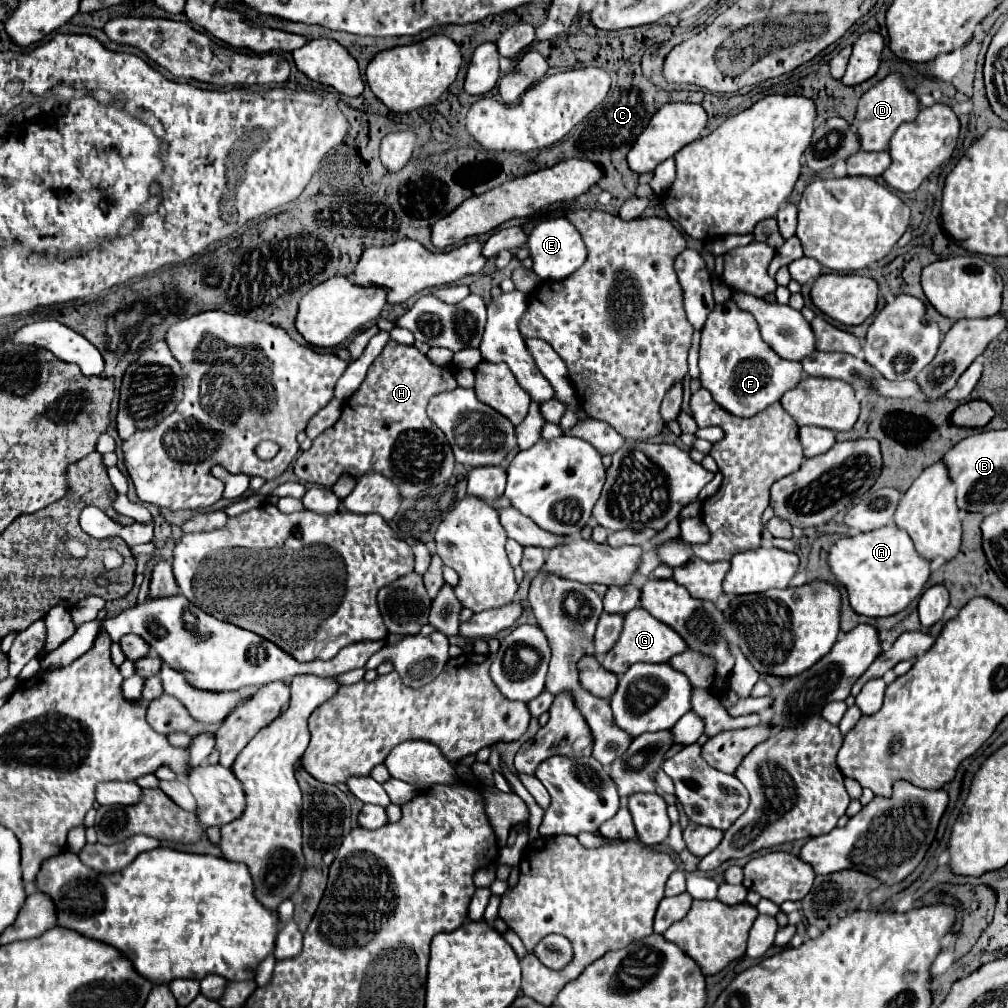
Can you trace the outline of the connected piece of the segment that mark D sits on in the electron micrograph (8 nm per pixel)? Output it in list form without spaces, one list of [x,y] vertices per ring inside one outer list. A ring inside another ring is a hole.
[[[891,73],[883,81],[879,81],[875,87],[871,87],[857,105],[857,115],[855,115],[855,125],[857,125],[857,135],[861,141],[863,151],[885,151],[889,147],[891,135],[897,131],[901,123],[913,121],[919,113],[919,103],[917,95],[911,93],[899,75]]]

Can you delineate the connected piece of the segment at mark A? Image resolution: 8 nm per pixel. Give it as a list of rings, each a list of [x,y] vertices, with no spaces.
[[[887,525],[877,531],[859,533],[855,537],[841,537],[831,545],[827,563],[831,573],[835,575],[835,581],[845,587],[851,609],[857,615],[865,617],[889,617],[903,611],[921,593],[925,581],[929,579],[929,567],[931,567],[927,559],[921,559],[921,555],[917,555],[907,531],[901,531],[897,525]]]

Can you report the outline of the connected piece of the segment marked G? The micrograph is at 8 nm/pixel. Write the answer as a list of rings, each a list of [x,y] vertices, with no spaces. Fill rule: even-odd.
[[[637,607],[637,609],[629,611],[623,617],[623,631],[621,631],[615,647],[605,657],[601,657],[601,665],[607,671],[611,671],[617,677],[621,677],[637,661],[645,661],[645,663],[667,663],[669,657],[673,657],[677,653],[683,653],[685,649],[687,649],[685,647],[685,641],[671,627],[665,627],[665,623],[655,621],[645,609]]]

